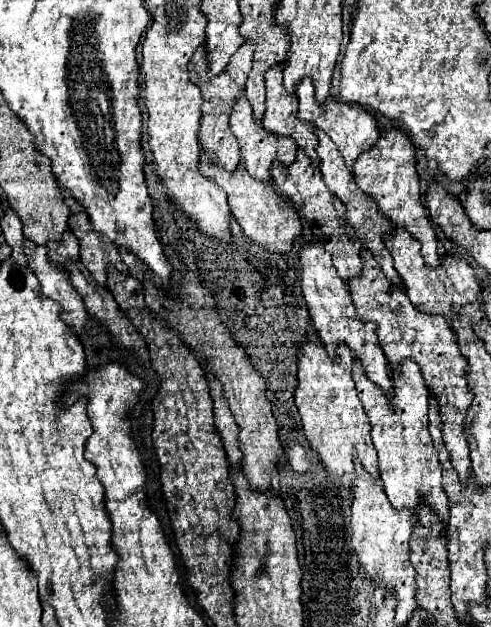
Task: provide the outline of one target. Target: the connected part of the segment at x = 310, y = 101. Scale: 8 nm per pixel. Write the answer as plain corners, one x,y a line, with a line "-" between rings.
305,78
299,86
297,86
297,98
299,98
299,118
301,122
311,122
313,126
317,126
319,130
325,130
327,136
335,142
335,146
339,148
345,164
349,166
351,174
353,174
353,164
355,160
371,150
375,146
375,142
379,140
379,130
375,124
375,118
371,112
359,108
359,106
349,106
349,104
341,104
337,100
329,100
323,106
319,106
315,102
315,92
313,92
313,84
309,78

